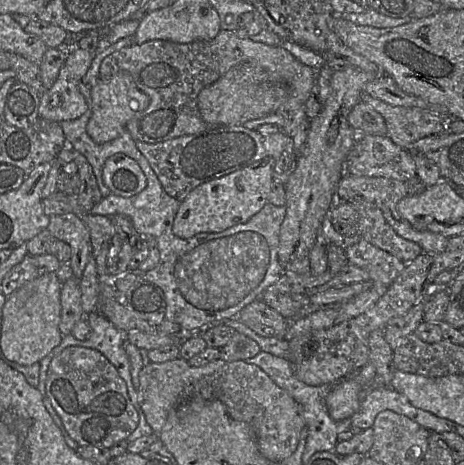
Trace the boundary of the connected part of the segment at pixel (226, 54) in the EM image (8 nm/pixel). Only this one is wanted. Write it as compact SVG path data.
M220 30L211 40L176 43L164 40L132 44L108 57L100 66L98 79L108 80L119 72L128 72L136 86L150 99L144 111L126 124L126 131L134 141L156 144L184 135L204 132L208 124L202 119L197 99L200 91L214 83L239 64L253 64L253 81L286 84L289 94L276 113L286 116L304 106L316 82L317 71L296 59L281 46L271 46L240 38L236 31Z

